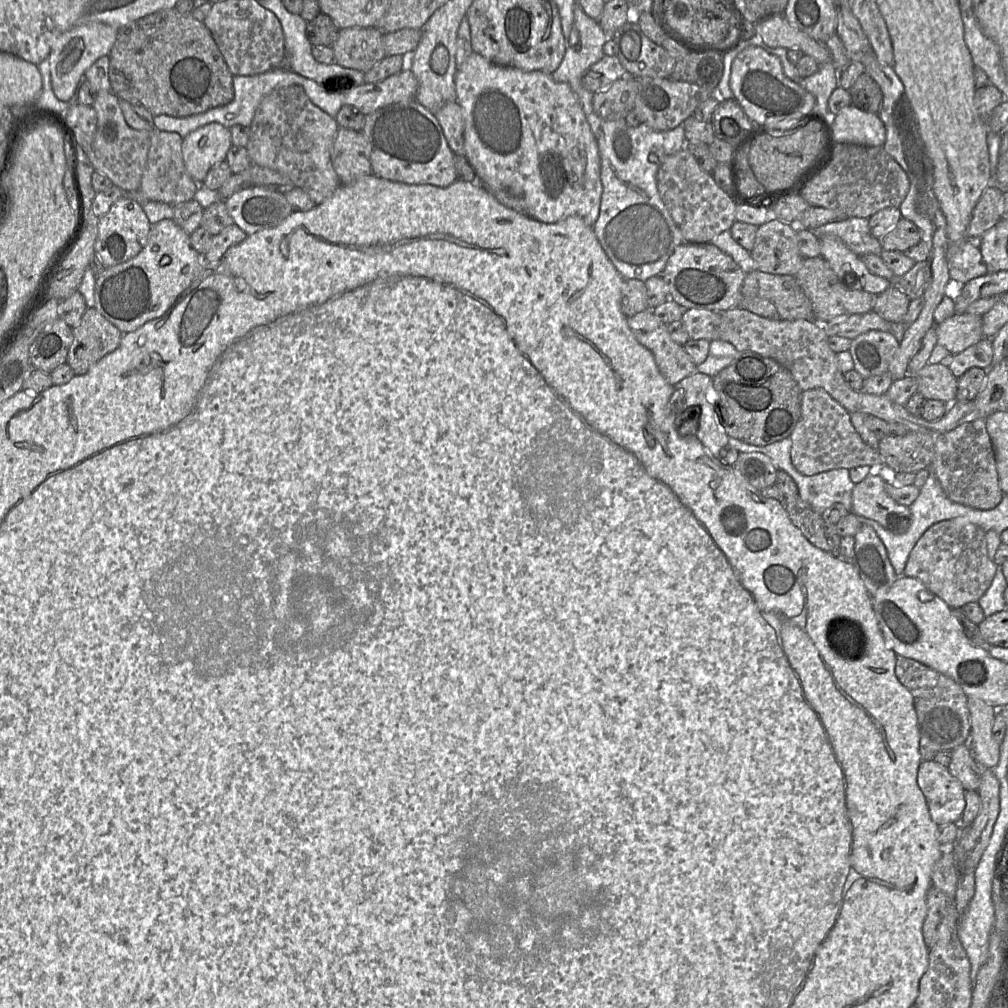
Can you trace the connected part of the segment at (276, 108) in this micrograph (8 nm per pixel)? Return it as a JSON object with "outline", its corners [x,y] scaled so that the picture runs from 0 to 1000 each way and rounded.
{"outline":[[[296,84],[271,89],[257,103],[248,126],[244,148],[249,164],[255,164],[286,176],[294,187],[301,188],[313,203],[327,196],[338,186],[331,169],[328,154],[336,124],[332,117],[309,101],[302,88]]]}

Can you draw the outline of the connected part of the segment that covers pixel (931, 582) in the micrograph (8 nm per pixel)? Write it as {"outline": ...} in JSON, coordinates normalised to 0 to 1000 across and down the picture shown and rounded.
{"outline":[[[954,513],[922,523],[904,547],[897,569],[914,576],[943,603],[969,597],[982,582],[990,562],[980,551],[978,527]]]}

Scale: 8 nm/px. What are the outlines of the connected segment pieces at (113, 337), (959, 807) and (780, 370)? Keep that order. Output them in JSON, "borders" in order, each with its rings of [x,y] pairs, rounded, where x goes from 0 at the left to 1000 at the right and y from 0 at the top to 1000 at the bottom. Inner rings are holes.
{"borders":[[[[86,305],[80,318],[71,327],[72,339],[65,360],[74,372],[83,372],[96,358],[112,349],[122,332],[93,305]]],[[[915,755],[910,778],[918,791],[923,810],[931,819],[952,815],[958,799],[958,784],[939,761],[927,755]]],[[[733,348],[706,378],[714,420],[722,434],[748,442],[784,434],[795,413],[797,388],[778,363],[752,350]]]]}

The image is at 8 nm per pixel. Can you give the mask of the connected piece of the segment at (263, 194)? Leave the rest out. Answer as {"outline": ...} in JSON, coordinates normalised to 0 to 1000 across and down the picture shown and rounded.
{"outline":[[[261,185],[240,188],[222,199],[232,222],[245,233],[275,224],[291,210],[283,192]]]}

